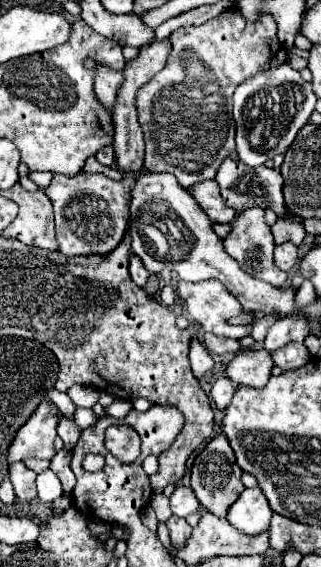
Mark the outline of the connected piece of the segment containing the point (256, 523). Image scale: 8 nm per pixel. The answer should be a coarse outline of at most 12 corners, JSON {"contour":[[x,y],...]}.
{"contour":[[260,487],[244,489],[226,519],[244,535],[268,531]]}

